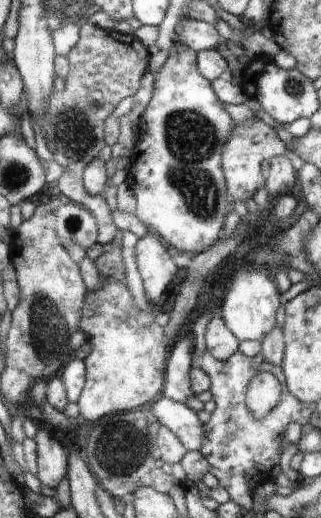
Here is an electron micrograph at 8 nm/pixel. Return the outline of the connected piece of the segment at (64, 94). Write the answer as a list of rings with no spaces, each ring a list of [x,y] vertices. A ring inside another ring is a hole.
[[[83,22],[81,41],[70,53],[71,73],[67,77],[65,91],[55,91],[51,97],[49,113],[43,121],[46,139],[55,159],[64,167],[65,173],[58,182],[63,194],[74,203],[82,204],[97,215],[101,223],[100,243],[113,243],[119,229],[113,217],[112,206],[104,195],[89,193],[85,185],[85,172],[101,151],[107,147],[105,131],[109,117],[127,99],[139,93],[143,77],[151,65],[148,46],[138,36],[125,34],[117,29],[107,29]]]

